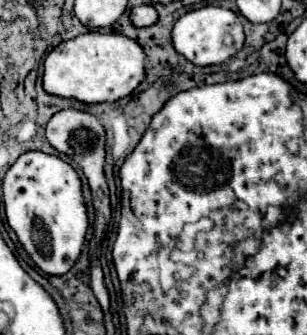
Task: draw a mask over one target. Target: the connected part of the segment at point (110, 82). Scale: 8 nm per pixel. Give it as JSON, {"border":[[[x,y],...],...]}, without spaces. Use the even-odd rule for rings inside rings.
{"border":[[[84,33],[62,41],[44,59],[44,91],[82,103],[118,101],[130,95],[144,79],[144,49],[118,33]]]}

